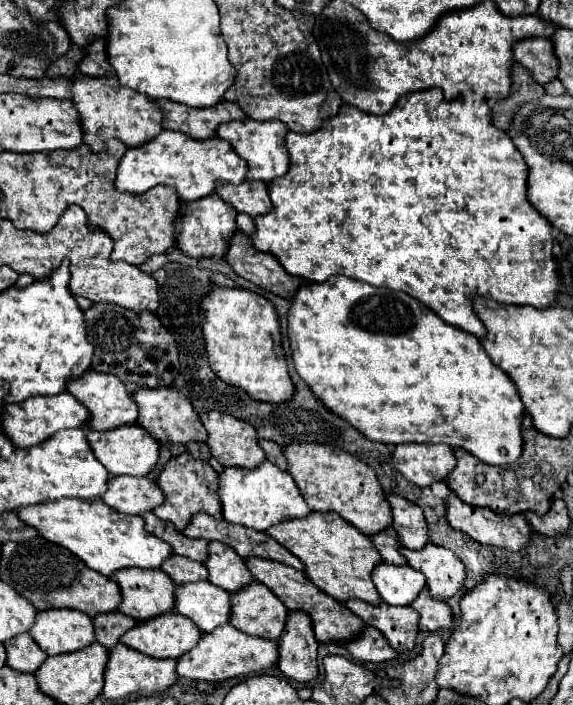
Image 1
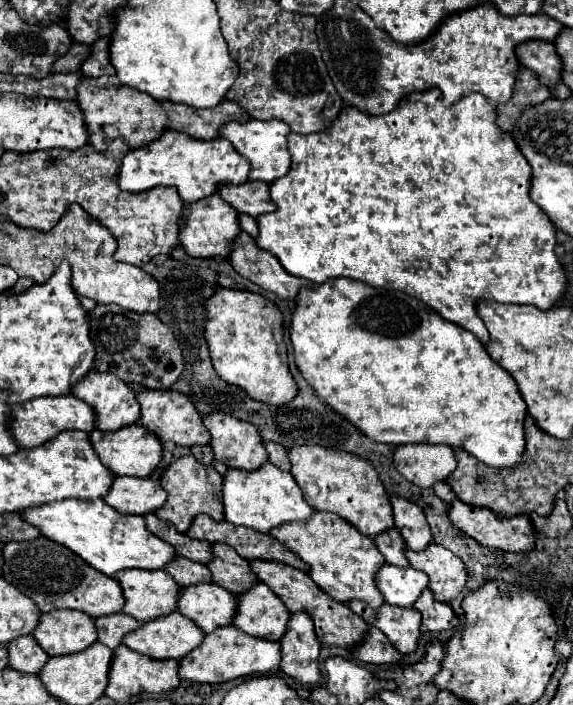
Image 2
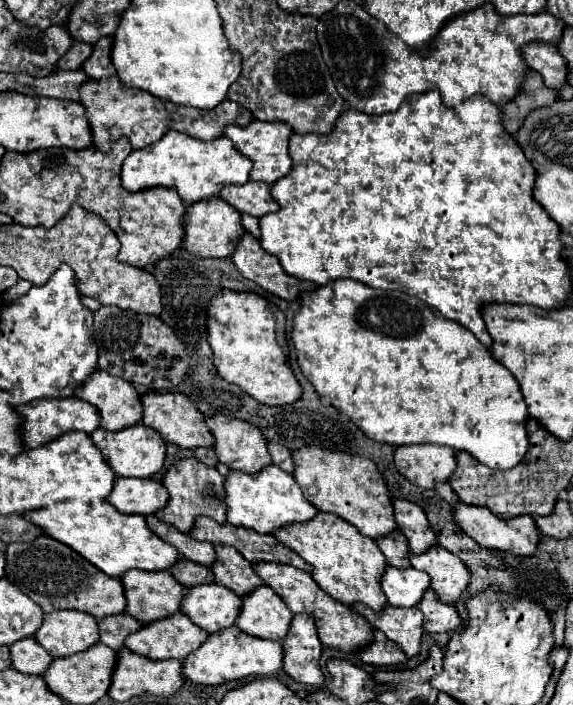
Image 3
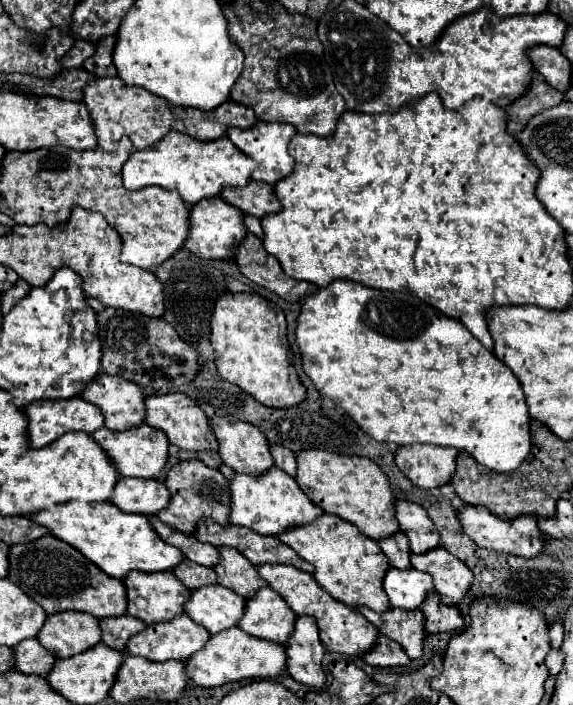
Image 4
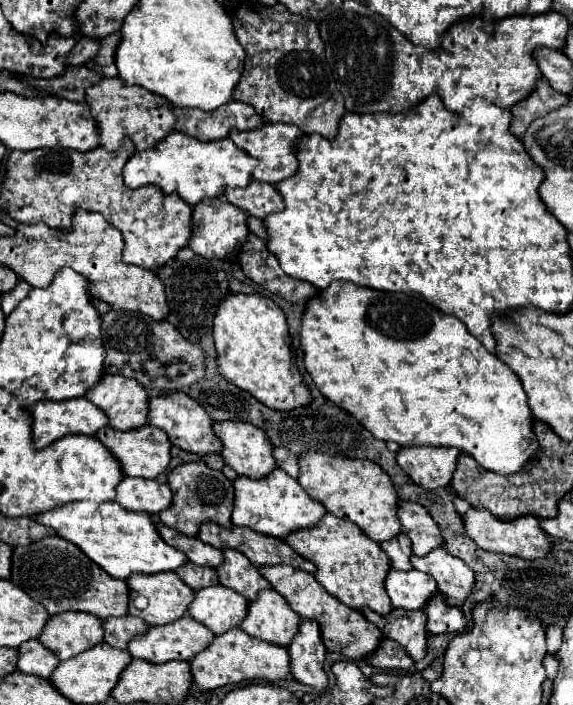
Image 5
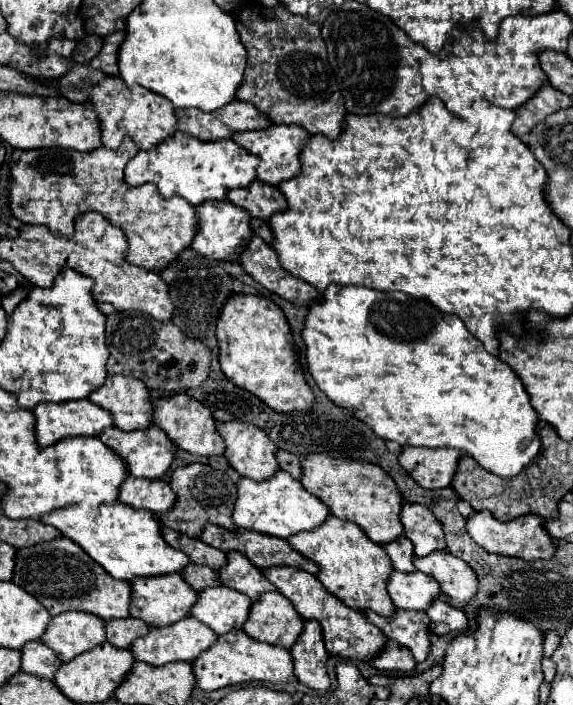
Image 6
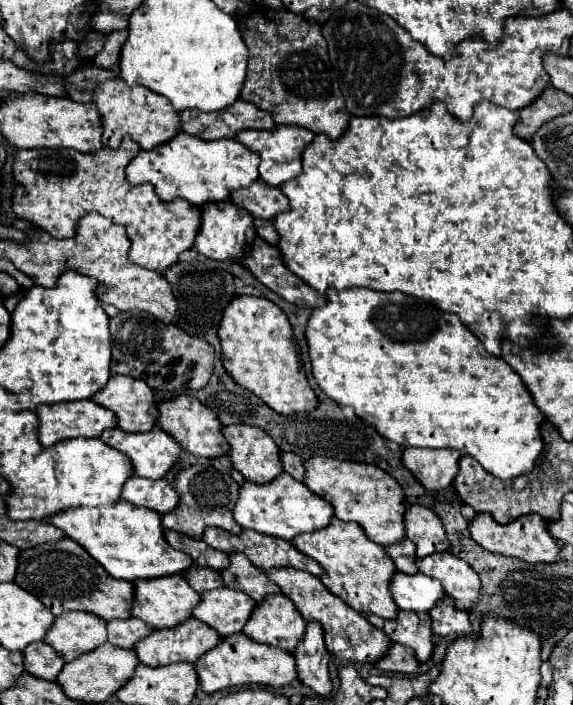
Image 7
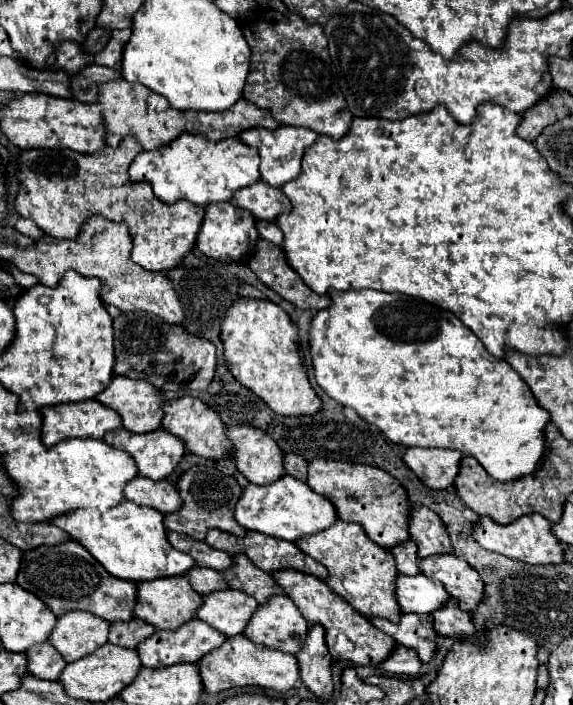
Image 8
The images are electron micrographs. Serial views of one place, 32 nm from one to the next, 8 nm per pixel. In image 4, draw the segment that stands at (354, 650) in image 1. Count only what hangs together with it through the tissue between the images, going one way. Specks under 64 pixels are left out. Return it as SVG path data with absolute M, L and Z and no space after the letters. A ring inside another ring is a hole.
M384 634L378 636L376 648L372 648L372 652L364 654L362 658L366 664L378 668L398 668L410 664L410 658L406 656L404 648L400 648L400 644L396 644L394 640L388 640Z

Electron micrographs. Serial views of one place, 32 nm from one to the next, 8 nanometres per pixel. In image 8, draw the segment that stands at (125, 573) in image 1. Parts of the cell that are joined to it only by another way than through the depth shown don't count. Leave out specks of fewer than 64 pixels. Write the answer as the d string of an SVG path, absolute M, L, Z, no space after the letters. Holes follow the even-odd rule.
M176 576L168 580L152 580L148 584L138 584L138 604L134 614L140 620L154 624L158 630L176 630L196 616L196 608L200 608L200 604L202 596L194 592L190 580L186 576Z

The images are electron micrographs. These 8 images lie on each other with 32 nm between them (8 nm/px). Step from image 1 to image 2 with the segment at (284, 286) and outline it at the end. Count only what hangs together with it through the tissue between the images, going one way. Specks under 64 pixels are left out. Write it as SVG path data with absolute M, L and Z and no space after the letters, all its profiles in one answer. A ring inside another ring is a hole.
M240 232L236 238L230 262L240 276L248 278L268 292L274 292L282 300L294 300L300 288L312 288L312 282L284 272L276 256L260 250L256 246L256 240L246 232Z

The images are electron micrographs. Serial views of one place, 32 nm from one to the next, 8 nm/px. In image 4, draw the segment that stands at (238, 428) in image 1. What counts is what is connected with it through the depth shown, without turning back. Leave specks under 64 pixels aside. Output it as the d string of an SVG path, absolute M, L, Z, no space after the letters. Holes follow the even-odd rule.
M214 420L210 426L220 442L222 462L236 474L262 476L274 468L270 444L260 428L242 420Z

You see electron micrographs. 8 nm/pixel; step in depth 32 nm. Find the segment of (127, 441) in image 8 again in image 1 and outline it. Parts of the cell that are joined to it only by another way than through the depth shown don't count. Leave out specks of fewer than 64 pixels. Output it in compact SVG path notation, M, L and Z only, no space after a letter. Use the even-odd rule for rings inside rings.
M138 424L122 426L110 432L96 432L88 430L88 442L96 454L96 458L104 464L104 468L110 472L110 476L146 476L160 458L160 444Z

